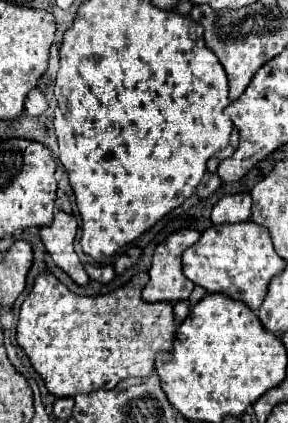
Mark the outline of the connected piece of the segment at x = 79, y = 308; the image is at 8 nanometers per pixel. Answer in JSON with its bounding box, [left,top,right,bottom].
[16,273,176,397]

